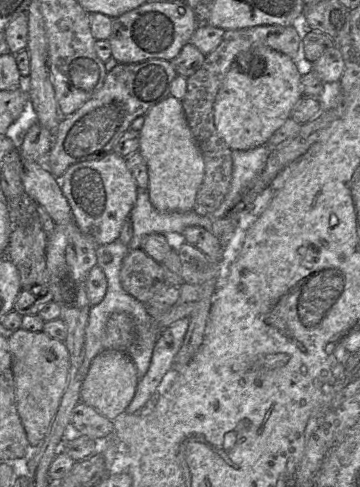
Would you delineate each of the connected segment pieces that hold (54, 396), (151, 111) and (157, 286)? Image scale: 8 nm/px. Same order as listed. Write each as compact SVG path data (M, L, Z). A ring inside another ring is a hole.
M15 330L8 338L18 414L31 446L46 437L68 385L70 355L66 344L43 331Z
M169 95L148 109L139 131L139 152L147 166L148 194L154 208L163 213L194 211L205 167L179 99Z
M140 248L123 258L119 278L122 288L142 303L167 285L161 264Z

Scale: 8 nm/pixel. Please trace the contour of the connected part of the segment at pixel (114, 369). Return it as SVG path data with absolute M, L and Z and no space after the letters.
M109 349L101 351L91 362L83 380L81 402L94 408L99 414L115 420L131 403L138 385L137 369L127 352Z

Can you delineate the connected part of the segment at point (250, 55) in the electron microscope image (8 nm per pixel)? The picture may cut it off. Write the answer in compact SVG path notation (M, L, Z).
M264 45L240 52L216 96L213 115L218 135L231 150L249 150L267 143L302 98L302 75L287 55Z

